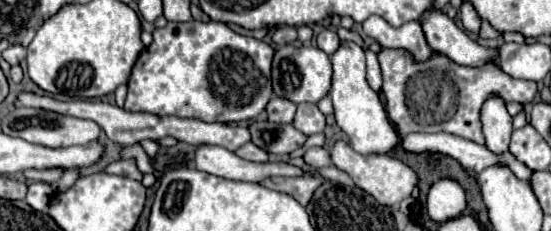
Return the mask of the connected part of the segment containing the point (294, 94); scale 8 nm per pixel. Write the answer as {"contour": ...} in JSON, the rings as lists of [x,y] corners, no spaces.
{"contour":[[[285,45],[275,51],[273,57],[273,91],[293,103],[317,103],[331,89],[331,61],[319,47],[295,47]]]}

